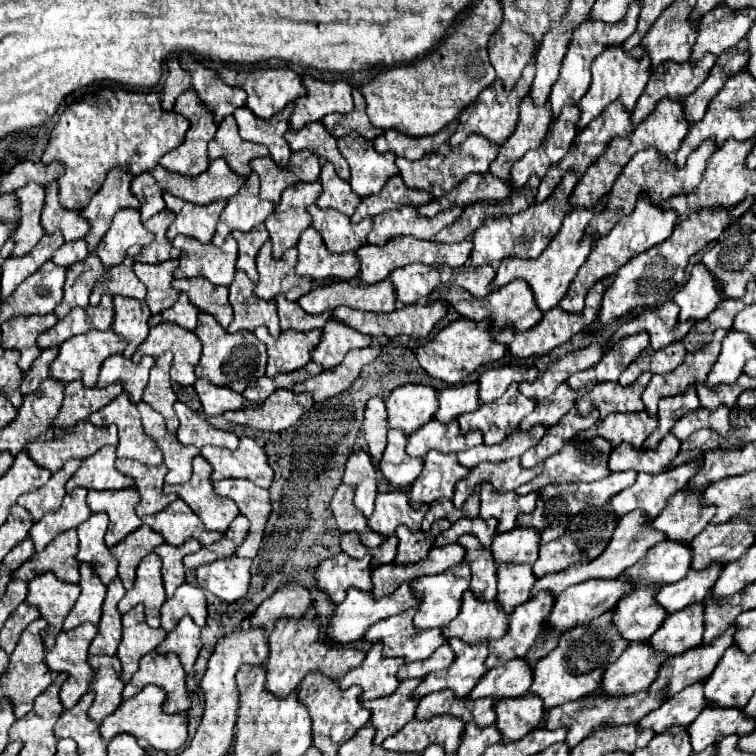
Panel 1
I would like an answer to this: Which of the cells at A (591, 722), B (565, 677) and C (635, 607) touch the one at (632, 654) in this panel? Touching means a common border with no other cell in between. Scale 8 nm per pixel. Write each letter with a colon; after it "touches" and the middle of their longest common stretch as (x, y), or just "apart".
A: touches (619, 696)
B: touches (607, 666)
C: touches (638, 642)

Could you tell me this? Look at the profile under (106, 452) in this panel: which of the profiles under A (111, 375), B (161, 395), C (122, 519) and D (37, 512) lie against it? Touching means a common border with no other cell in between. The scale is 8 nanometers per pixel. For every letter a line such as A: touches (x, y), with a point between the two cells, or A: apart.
A: apart
B: apart
C: touches (110, 490)
D: touches (65, 485)

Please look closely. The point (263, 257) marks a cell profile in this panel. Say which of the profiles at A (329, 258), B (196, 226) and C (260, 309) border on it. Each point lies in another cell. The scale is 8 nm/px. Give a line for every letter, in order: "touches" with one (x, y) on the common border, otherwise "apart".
A: touches (298, 272)
B: apart
C: touches (258, 296)

